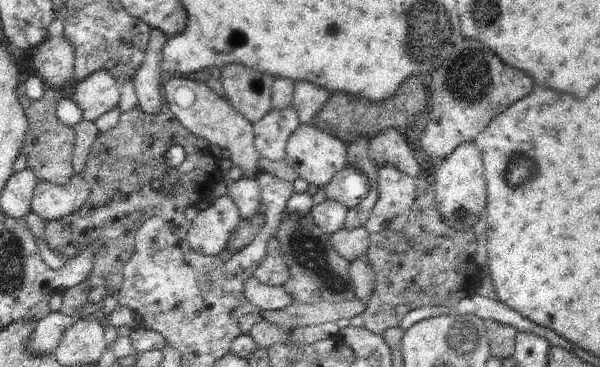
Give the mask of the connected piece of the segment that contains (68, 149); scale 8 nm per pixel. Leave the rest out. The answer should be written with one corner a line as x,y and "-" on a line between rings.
51,86
44,87
43,96
37,101
27,97
22,92
22,88
19,95
19,102
25,109
25,115
27,115
29,123
29,130
20,155
27,157
27,167
35,171
38,182
49,181
49,183
65,185
65,183
69,183
69,179
74,175
72,156
76,133
73,126
61,123
57,119
57,104
61,98
59,89
54,89

